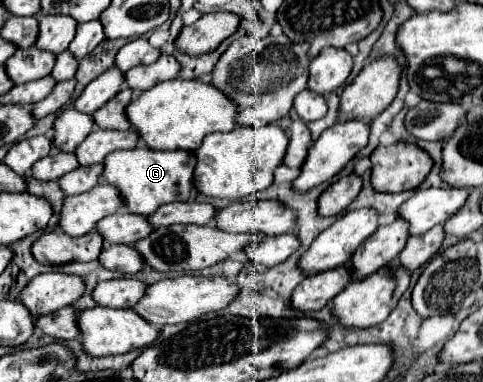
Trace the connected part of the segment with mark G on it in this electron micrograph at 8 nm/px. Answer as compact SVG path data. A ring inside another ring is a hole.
M138 146L134 150L118 150L104 160L104 180L122 192L124 204L130 212L140 216L152 216L160 206L170 202L188 202L198 196L194 186L196 154L186 150L150 150Z

